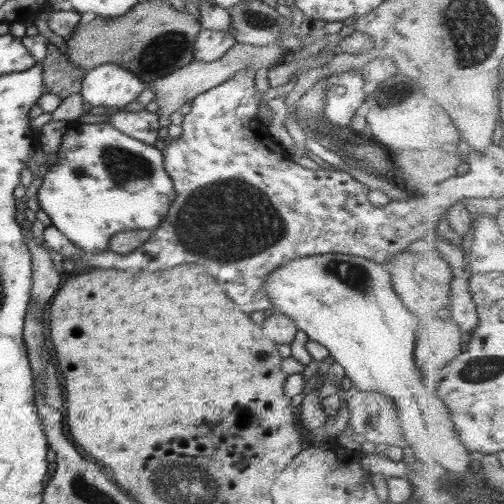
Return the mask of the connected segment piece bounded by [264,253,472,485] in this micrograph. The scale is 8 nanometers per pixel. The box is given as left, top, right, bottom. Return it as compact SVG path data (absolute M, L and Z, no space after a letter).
M336 253L296 258L270 272L264 282L264 290L276 312L290 318L309 340L326 346L330 353L329 362L336 362L344 369L345 376L360 392L380 392L394 400L404 441L412 449L410 453L416 456L415 462L442 464L456 478L456 483L461 481L468 484L466 476L472 468L472 451L462 441L452 409L440 396L439 385L436 381L434 385L422 381L427 378L417 368L414 354L415 331L420 319L403 306L392 287L391 274L385 264L378 264L366 257Z

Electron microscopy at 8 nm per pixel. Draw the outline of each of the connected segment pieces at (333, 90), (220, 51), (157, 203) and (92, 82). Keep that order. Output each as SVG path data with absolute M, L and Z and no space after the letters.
M360 68L328 76L326 79L326 101L323 109L325 118L338 126L352 126L353 116L358 114L358 109L367 98L367 94L362 89L364 83L364 75Z
M202 29L194 42L194 60L212 62L222 58L234 44L235 35L230 31Z
M72 123L62 137L56 153L56 164L47 170L37 192L39 206L48 214L56 227L72 244L84 252L108 251L108 242L117 232L132 229L155 230L168 214L176 192L172 178L164 168L162 151L120 132L112 124Z
M101 64L88 71L82 80L81 94L85 103L91 104L95 110L105 110L105 107L122 110L126 104L137 100L145 86L146 83L128 69L115 64Z

